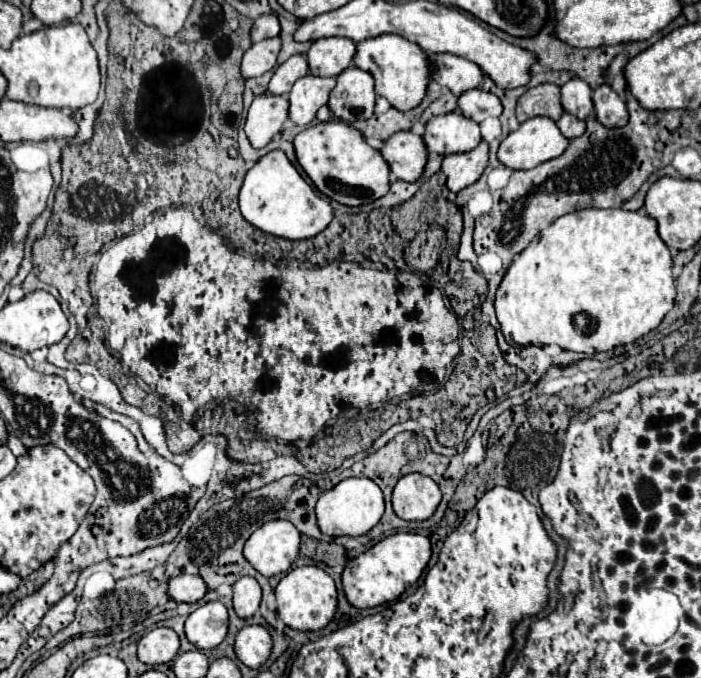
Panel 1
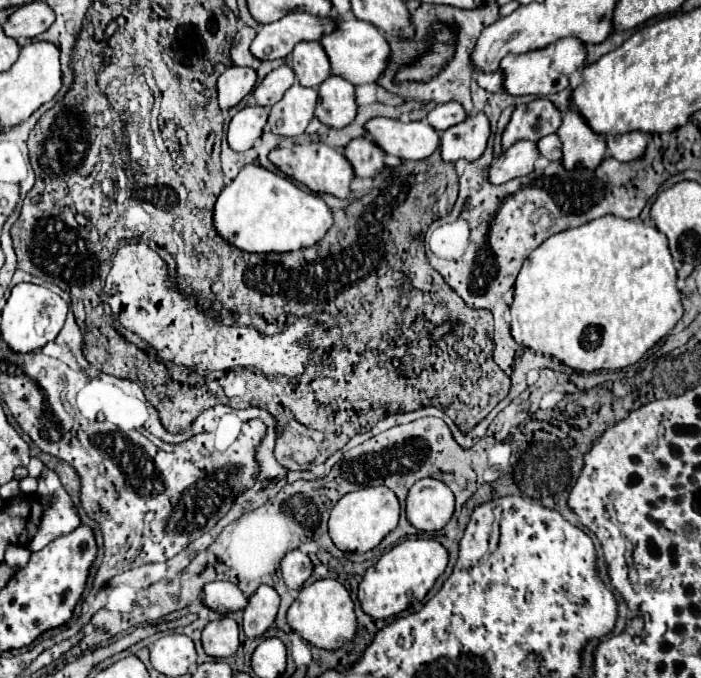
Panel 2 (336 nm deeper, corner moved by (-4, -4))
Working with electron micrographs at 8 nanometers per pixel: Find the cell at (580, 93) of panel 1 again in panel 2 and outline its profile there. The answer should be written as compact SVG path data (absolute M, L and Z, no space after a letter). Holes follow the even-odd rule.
M568 109L564 113L558 137L564 145L562 163L566 169L596 167L606 155L604 137L590 129L588 121L578 113L578 109Z

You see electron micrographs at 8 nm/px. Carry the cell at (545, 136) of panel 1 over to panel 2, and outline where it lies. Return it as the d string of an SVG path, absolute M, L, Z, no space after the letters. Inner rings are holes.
M518 141L510 149L506 149L490 167L490 183L502 185L510 179L524 177L534 169L536 159L540 157L536 141Z

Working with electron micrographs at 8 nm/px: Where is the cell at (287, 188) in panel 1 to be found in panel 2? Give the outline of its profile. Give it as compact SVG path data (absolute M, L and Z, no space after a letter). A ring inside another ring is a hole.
M252 163L246 165L220 193L214 205L214 227L218 235L242 251L284 253L318 243L332 227L332 211L320 195L304 191L288 177Z

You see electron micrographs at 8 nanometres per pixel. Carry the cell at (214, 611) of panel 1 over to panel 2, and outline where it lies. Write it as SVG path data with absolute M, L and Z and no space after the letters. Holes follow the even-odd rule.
M224 615L222 619L210 621L202 631L202 647L206 655L224 659L236 653L240 641L238 641L238 625L232 617Z

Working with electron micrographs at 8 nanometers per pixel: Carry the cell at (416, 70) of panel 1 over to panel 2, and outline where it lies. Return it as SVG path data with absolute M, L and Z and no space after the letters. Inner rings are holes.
M342 19L342 23L346 23L346 27L342 27L342 31L334 31L334 35L326 35L326 39L322 39L322 47L328 53L330 65L332 65L332 73L340 75L344 79L348 79L354 85L364 85L364 83L376 83L384 69L390 63L392 51L388 45L388 39L372 25L360 19Z

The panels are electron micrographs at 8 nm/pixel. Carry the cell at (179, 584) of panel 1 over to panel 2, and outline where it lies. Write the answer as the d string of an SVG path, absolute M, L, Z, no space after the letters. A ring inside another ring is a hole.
M226 581L206 583L202 595L204 595L204 605L222 615L244 609L248 603L248 597L242 591L238 591L234 583L226 583Z

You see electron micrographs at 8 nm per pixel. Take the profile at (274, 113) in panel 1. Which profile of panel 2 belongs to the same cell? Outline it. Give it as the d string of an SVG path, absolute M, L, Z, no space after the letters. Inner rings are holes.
M248 105L240 109L228 127L228 145L234 151L248 151L256 139L262 137L268 121L268 109L260 105Z

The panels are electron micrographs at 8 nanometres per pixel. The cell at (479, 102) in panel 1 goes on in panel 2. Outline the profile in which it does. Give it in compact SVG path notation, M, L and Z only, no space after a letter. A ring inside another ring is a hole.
M454 101L444 103L444 105L436 105L436 107L428 113L428 117L426 117L426 121L428 121L438 133L442 133L442 131L446 131L448 127L458 125L458 123L462 123L462 121L466 121L466 119L468 119L466 109L464 109L460 103L454 103Z

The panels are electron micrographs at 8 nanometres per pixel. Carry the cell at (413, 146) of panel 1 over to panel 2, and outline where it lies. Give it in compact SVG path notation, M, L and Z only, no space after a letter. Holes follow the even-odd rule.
M362 137L362 139L352 139L346 145L344 157L352 163L356 177L374 177L382 169L386 169L384 159L386 151L380 149L372 139Z

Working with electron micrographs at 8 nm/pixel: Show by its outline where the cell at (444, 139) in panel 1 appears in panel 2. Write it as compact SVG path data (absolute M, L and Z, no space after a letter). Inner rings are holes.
M376 117L366 123L366 131L374 137L374 143L388 155L396 155L406 161L426 159L440 147L440 135L426 119L422 121L398 121Z

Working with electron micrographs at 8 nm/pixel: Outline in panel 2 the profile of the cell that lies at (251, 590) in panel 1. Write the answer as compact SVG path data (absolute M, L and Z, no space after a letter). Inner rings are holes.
M260 585L254 595L250 595L244 609L244 633L250 639L260 637L276 619L280 605L278 593L270 585Z

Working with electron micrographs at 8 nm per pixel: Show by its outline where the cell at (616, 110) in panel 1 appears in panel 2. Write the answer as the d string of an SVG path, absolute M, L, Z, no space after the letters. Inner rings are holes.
M630 131L624 135L606 135L608 153L618 161L638 159L638 155L642 155L642 151L646 149L646 143L648 143L648 133L644 131Z

